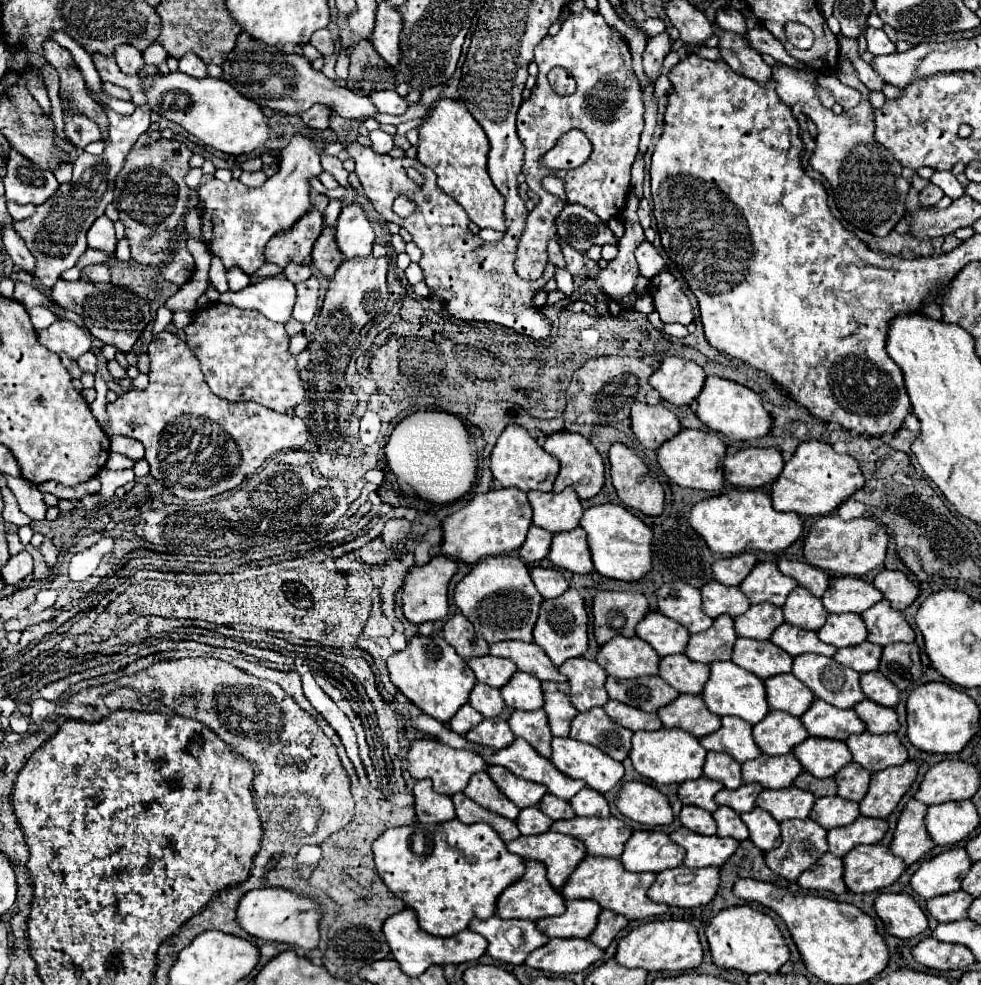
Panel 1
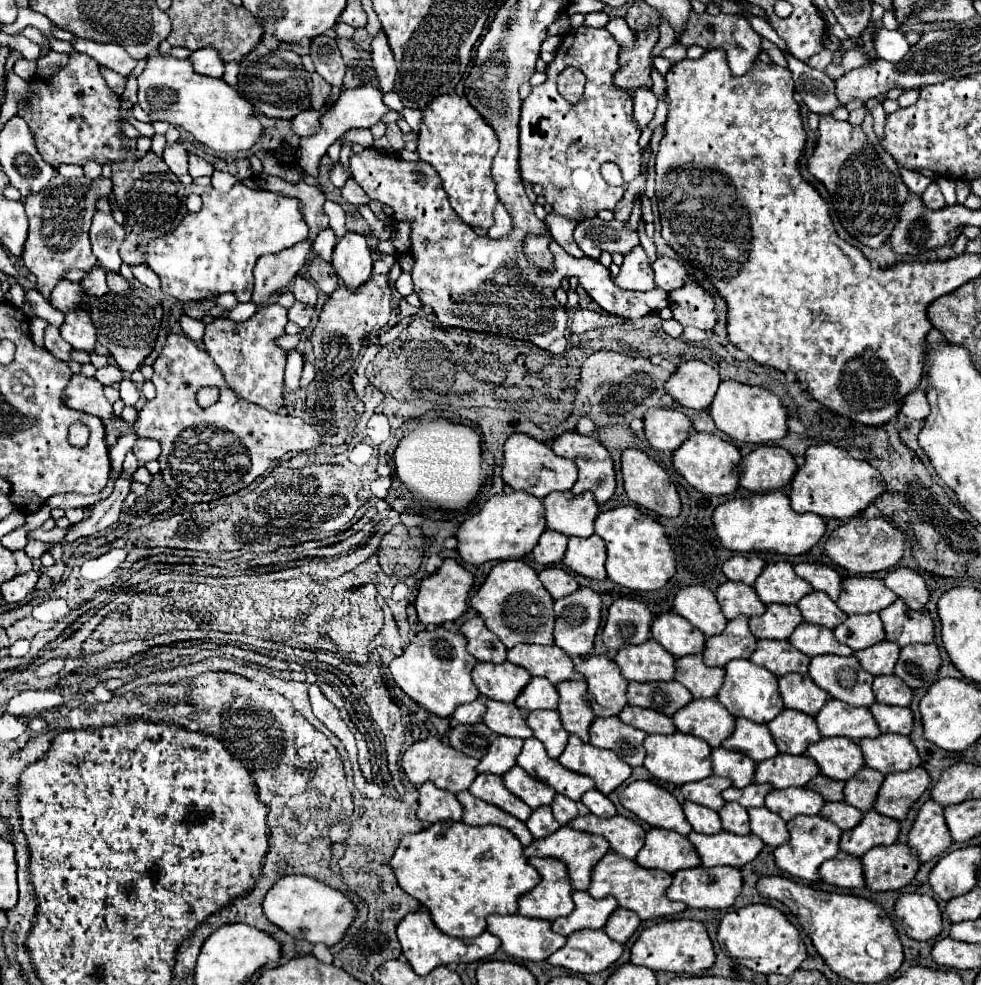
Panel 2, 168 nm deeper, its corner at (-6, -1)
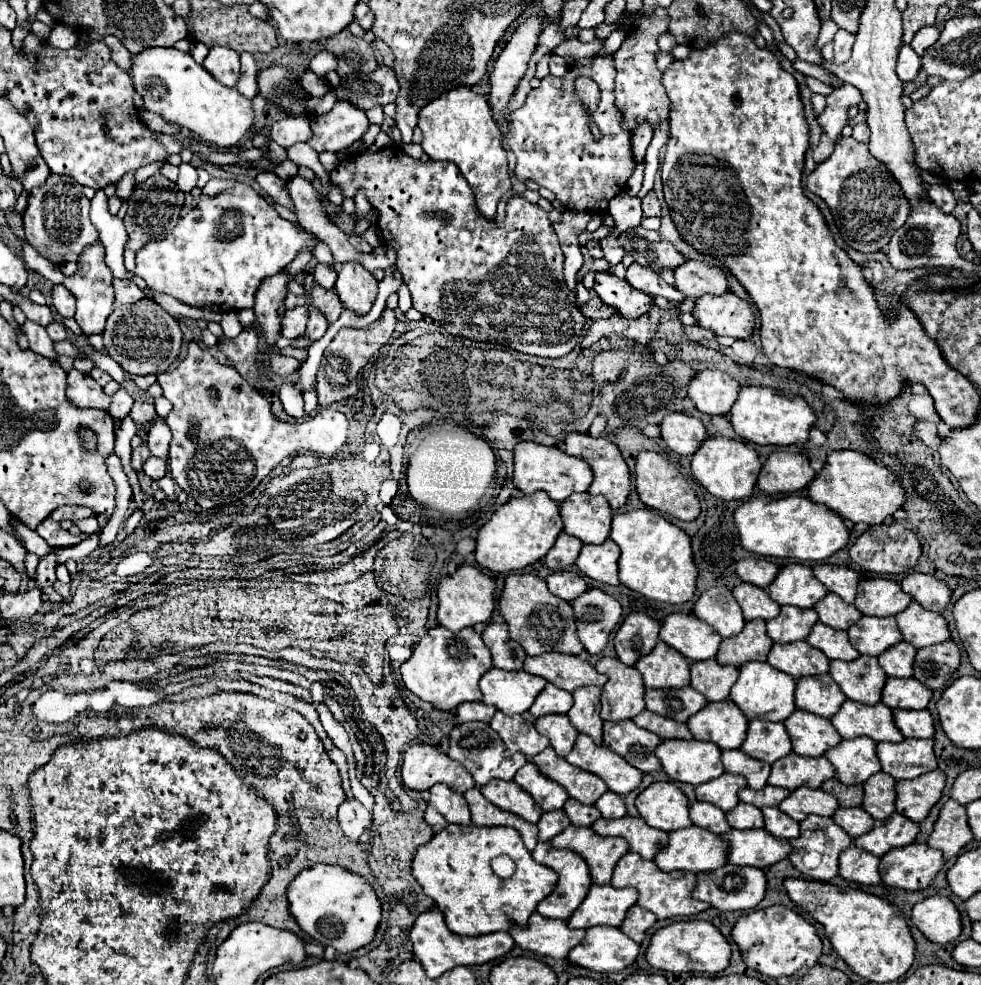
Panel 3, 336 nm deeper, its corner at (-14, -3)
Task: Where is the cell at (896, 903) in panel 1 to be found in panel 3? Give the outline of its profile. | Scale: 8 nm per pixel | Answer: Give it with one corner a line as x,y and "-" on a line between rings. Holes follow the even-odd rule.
929,896
915,904
911,922
927,940
935,944
951,942
961,934
961,916
957,906
943,896

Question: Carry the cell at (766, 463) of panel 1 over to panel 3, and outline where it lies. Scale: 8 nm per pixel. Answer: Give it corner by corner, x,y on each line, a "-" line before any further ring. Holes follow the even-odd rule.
777,450
763,464
757,488
765,494
789,494
809,486
813,476
815,472
805,456

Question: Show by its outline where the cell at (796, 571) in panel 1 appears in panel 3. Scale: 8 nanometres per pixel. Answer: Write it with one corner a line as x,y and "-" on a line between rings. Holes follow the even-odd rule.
815,564
813,576
821,584
825,584
825,588
829,592
839,594
847,604
851,604
855,600
857,582
859,582
859,576
855,570
843,568
843,566
831,566
831,564

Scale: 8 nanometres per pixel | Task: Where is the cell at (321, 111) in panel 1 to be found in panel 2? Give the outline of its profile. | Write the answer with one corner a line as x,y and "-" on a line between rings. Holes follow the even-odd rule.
303,110
291,120
291,130
297,136
311,136
319,130
319,116
321,112
317,110

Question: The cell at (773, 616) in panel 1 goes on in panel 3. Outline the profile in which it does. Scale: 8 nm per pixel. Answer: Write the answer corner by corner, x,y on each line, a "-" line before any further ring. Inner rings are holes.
781,606
779,616
767,620
767,636
773,642
805,640
815,622
817,622
817,612
811,608
803,610
795,606

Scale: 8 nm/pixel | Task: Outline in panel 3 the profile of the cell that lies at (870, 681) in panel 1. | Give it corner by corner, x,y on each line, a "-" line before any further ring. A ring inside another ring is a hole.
887,678
881,702
889,708
925,710
933,692
915,678

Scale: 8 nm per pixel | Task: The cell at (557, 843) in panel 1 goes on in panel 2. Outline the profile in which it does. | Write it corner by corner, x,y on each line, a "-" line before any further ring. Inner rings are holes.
561,826
557,832
541,838
541,840
533,840
533,844
523,850
525,858
543,856
543,858
557,858
557,860
565,862
569,876
571,876
571,884
575,890
587,890
589,888
593,868
607,852
609,852
609,842
603,836
595,836
589,832
577,832
569,826

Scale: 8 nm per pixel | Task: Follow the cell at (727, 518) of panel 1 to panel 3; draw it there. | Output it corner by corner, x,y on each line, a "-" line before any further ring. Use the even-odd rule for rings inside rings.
805,496
753,498
735,510
733,520
741,546
759,556
821,562
841,550
849,540
849,528
845,526
843,518
839,514
831,514
829,508
815,504

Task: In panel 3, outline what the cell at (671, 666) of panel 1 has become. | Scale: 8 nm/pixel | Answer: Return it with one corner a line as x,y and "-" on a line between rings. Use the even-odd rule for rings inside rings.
715,658
691,664
691,686
701,692
709,702
729,698
729,690
737,680
735,666
721,666

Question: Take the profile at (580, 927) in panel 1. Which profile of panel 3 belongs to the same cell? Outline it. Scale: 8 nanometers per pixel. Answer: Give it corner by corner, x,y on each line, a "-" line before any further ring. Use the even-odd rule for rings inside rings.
591,884
587,898
567,920
569,928
591,926
621,926
627,910
635,904
637,894
631,888
613,888

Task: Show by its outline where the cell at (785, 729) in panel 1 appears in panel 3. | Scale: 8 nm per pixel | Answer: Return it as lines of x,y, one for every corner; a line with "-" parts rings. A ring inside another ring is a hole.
795,710
783,724
791,738
793,752
799,756
821,756
841,742
841,736
827,718
805,710

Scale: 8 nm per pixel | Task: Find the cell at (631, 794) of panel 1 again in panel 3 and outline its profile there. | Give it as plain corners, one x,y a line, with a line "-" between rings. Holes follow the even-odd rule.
673,782
651,784
637,796
635,806
641,818
659,830
671,832
693,826
689,818
689,802

